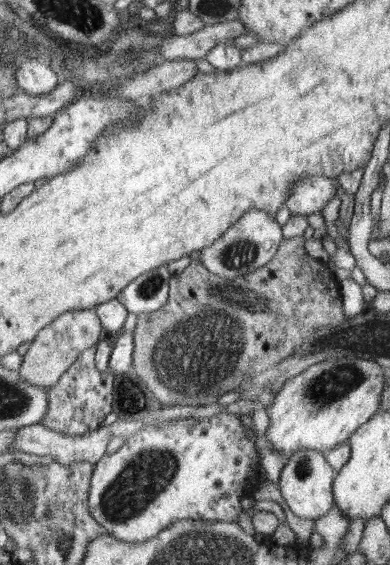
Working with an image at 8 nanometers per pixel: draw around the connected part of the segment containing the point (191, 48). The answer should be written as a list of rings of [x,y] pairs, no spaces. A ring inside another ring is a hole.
[[[238,18],[205,25],[190,35],[163,36],[159,53],[163,61],[204,59],[215,46],[241,35],[247,35],[247,32]]]

